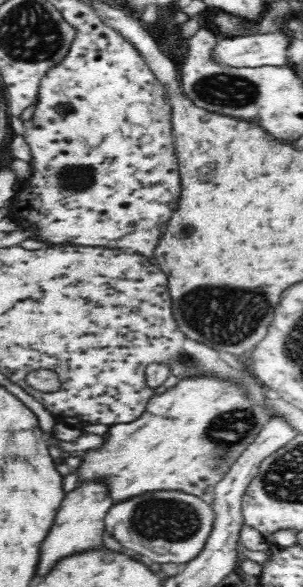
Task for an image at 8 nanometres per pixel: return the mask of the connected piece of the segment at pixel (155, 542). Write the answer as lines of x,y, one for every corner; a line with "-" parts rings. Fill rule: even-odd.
156,490
114,502
106,514
104,525
116,539
122,539
120,543
126,549
132,549
144,557
150,555
150,561
186,563
205,546
214,517
214,508
194,494
182,490

